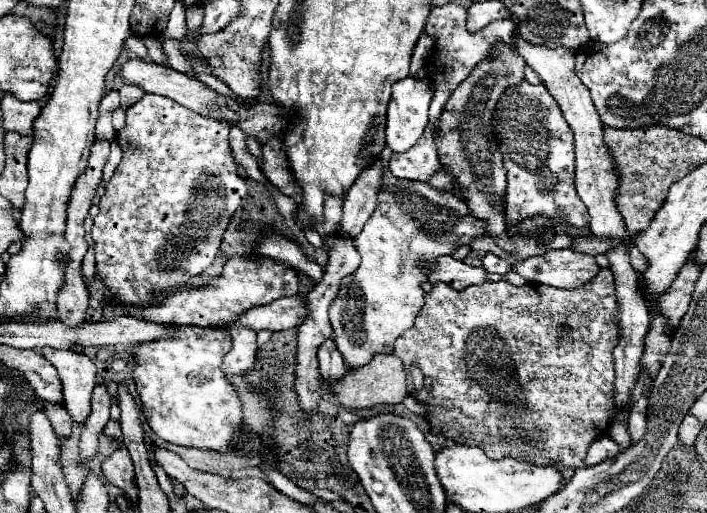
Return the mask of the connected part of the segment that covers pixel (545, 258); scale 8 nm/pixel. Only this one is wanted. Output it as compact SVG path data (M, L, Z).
M573 249L549 251L547 255L531 257L513 265L513 271L517 271L529 283L545 283L565 289L577 289L589 283L599 269L601 267L597 265L595 257L577 253Z

